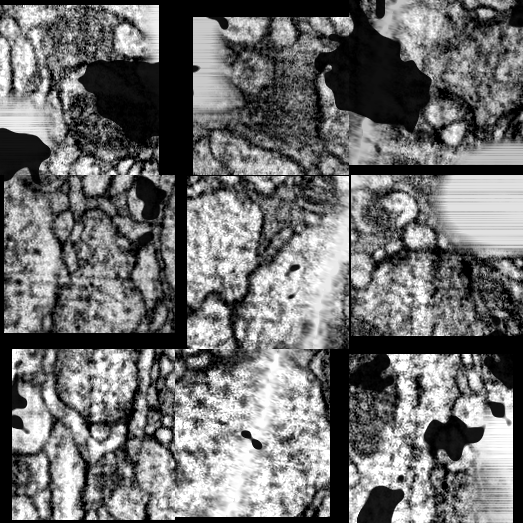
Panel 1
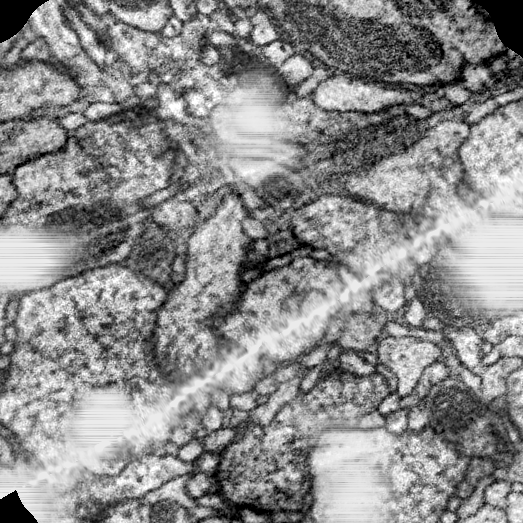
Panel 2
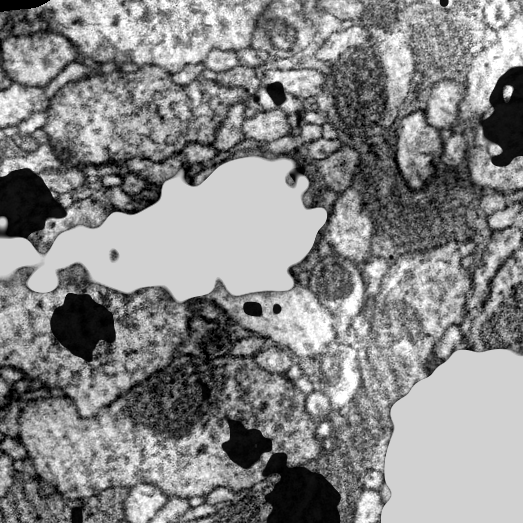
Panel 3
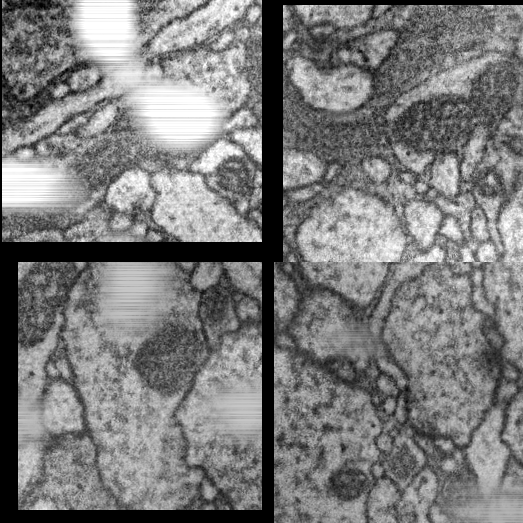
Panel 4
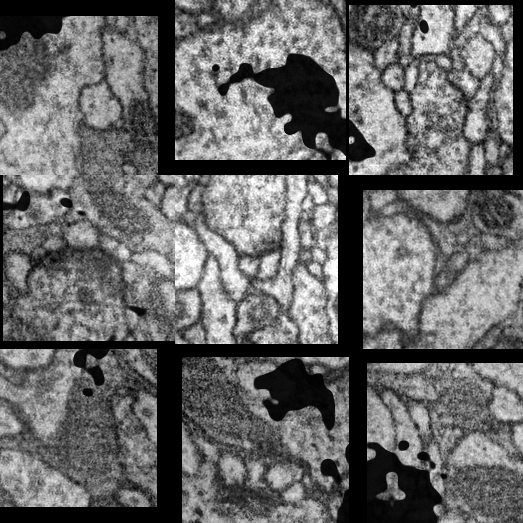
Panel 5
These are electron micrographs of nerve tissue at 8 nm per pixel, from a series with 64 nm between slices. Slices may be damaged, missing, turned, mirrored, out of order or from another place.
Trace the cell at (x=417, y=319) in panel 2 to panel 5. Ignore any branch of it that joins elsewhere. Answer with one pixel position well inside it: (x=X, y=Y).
(x=465, y=9)

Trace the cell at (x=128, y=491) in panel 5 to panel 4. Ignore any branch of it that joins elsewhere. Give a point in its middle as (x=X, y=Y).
(x=244, y=119)

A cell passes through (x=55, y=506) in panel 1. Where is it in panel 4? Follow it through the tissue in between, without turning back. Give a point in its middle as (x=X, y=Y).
(x=487, y=456)

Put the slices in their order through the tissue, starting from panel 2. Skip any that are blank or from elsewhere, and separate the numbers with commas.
2, 5, 1, 3, 4

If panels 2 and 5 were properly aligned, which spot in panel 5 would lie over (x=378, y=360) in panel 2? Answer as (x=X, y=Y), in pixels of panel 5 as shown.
(x=452, y=57)

